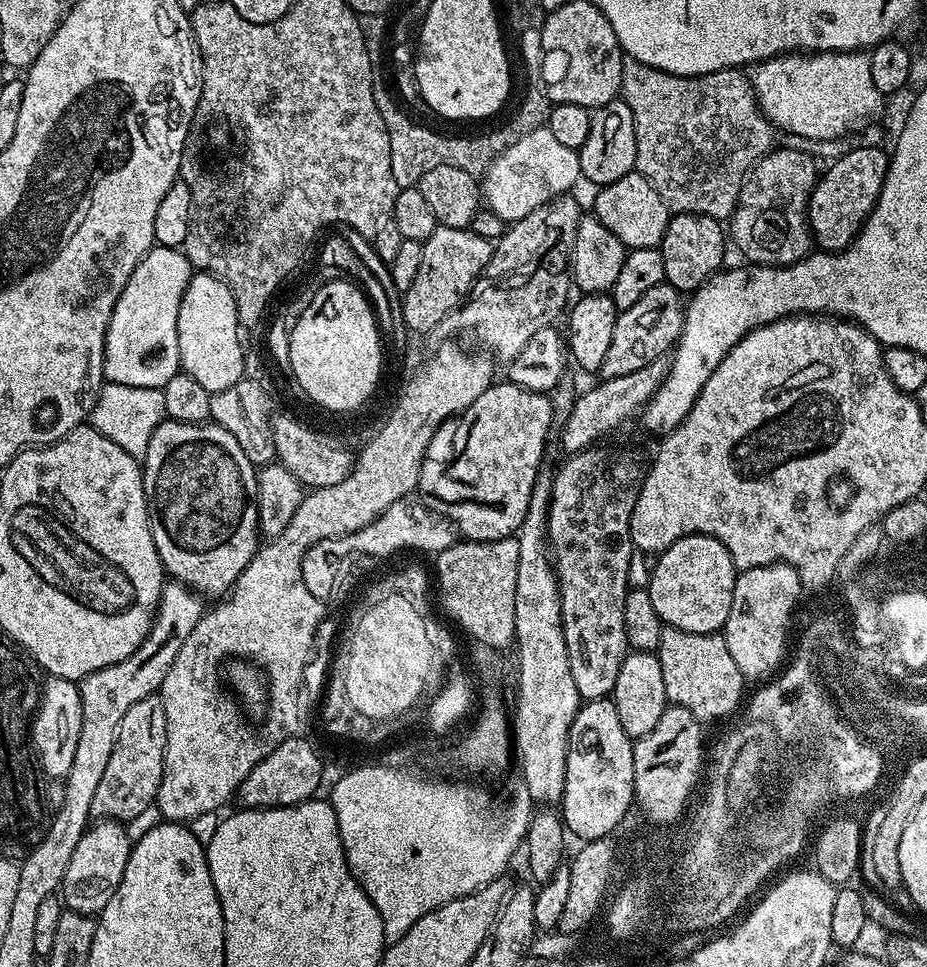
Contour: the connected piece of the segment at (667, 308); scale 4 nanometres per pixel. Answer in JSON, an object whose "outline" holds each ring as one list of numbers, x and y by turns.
{"outline":[[667,282,654,286,654,290,649,290,647,294,642,294,642,298,634,302,634,306,623,309,617,315,614,322,614,342,610,342,610,350,606,350,606,358,602,362,599,375,603,379,613,380,619,376,634,374,634,370,642,370,642,366,650,366,650,362,671,353,684,330,685,311,682,293]]}

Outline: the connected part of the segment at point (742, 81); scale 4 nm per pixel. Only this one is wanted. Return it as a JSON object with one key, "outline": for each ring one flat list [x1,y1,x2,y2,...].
{"outline":[[628,58,622,66,620,96,626,106,630,106,630,114,634,114,634,134,638,142,635,171,658,190,664,205,673,213,689,212,727,221,736,209,740,185,752,167,773,151,777,143,777,129,760,111,751,79,734,68,701,76,679,76]]}

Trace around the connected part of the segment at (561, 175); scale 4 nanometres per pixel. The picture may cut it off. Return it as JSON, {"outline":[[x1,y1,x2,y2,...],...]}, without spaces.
{"outline":[[545,126,518,138,518,142,492,161,482,177,482,196,494,214,506,222,515,222,556,196,571,193,580,179,579,151,562,146]]}

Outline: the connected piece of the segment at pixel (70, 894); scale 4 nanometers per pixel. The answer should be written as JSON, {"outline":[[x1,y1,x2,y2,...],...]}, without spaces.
{"outline":[[102,820,93,823,87,832,82,834,78,846,74,846,74,854,70,858,70,866,66,866,62,885,62,900,73,912,81,912,84,916,95,917,114,898,114,890,118,890,118,882,122,882,122,874,126,874,126,862,132,853,134,841,128,837,127,827,118,820]]}

